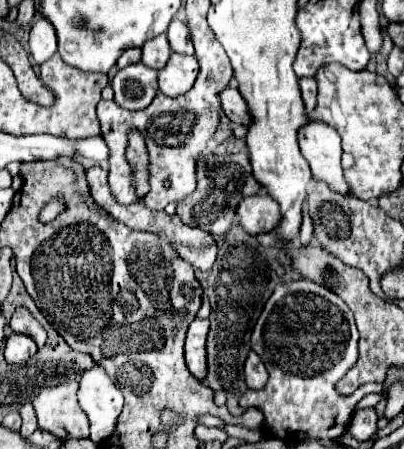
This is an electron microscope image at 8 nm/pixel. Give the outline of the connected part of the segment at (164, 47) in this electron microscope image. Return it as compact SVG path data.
M160 34L152 40L148 40L144 46L142 46L142 62L148 66L148 68L164 68L168 58L170 58L172 50L170 50L170 44L168 44L168 38L166 34Z

